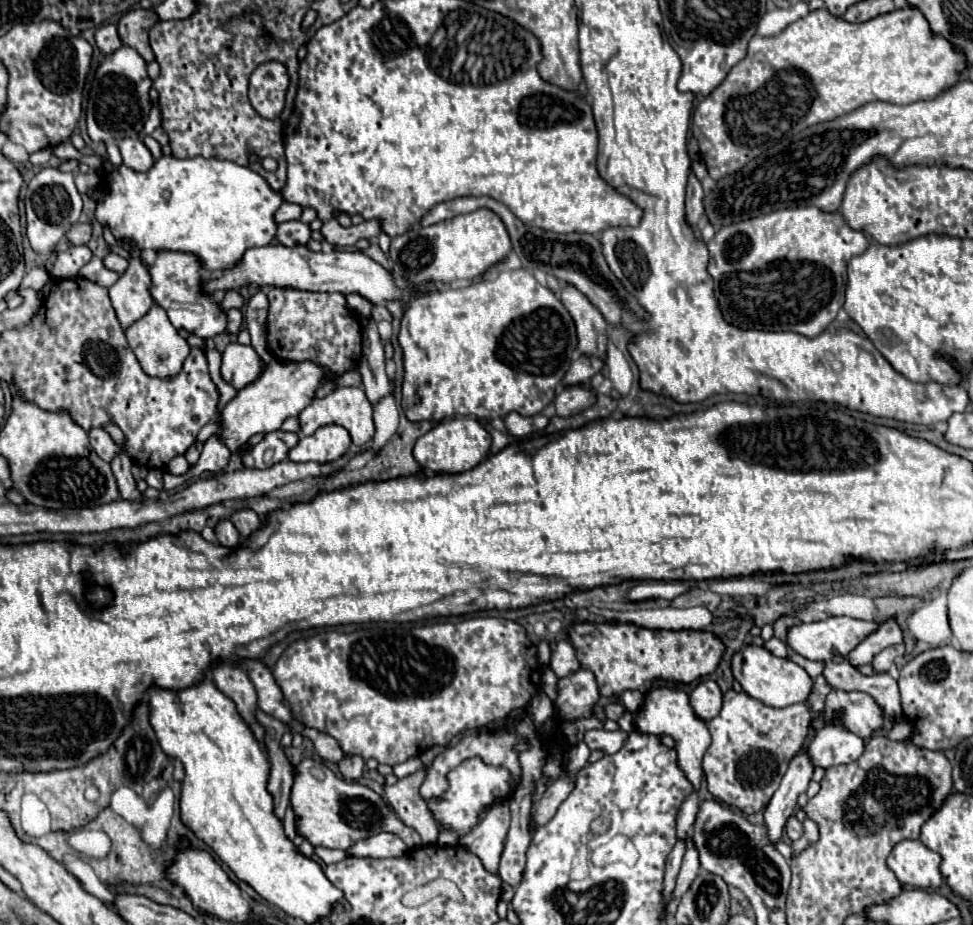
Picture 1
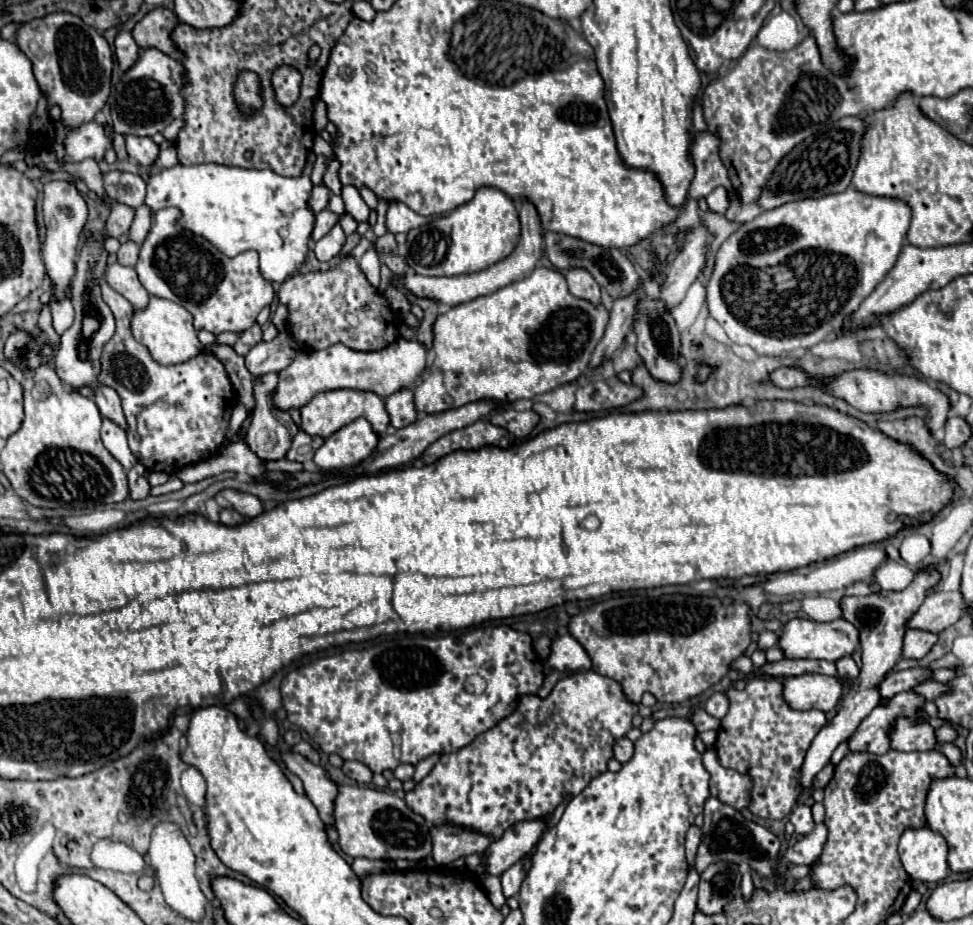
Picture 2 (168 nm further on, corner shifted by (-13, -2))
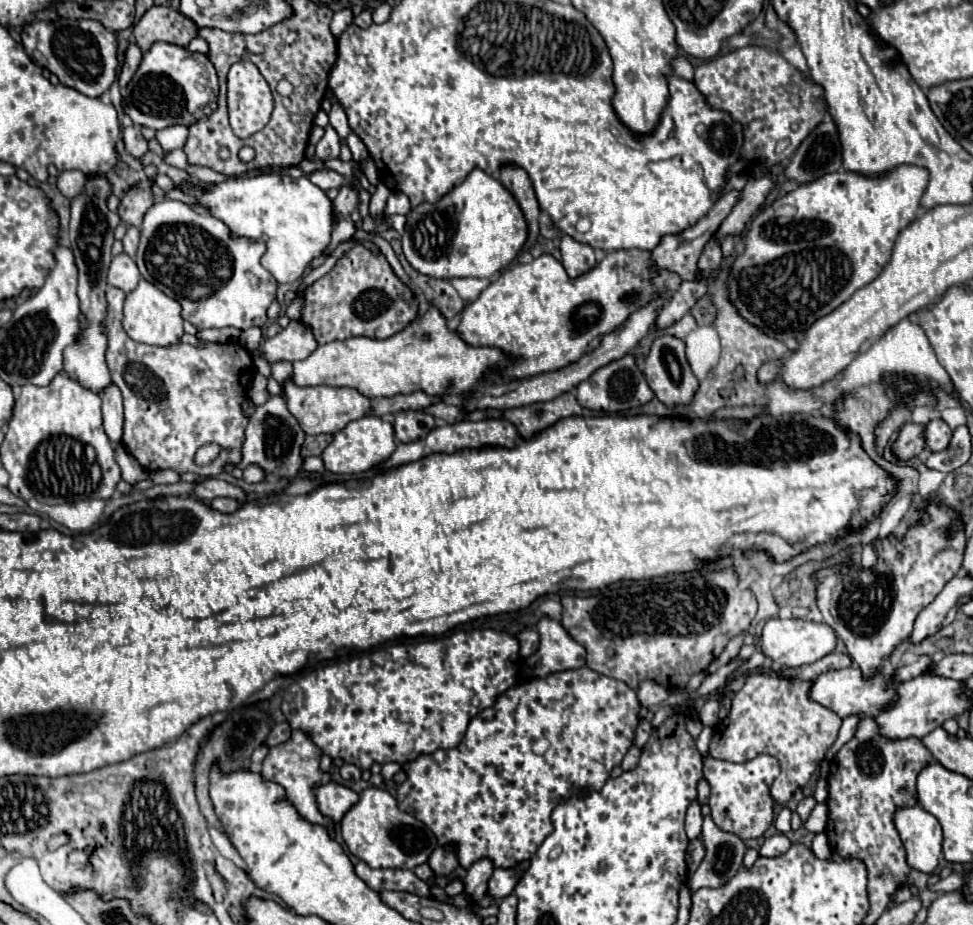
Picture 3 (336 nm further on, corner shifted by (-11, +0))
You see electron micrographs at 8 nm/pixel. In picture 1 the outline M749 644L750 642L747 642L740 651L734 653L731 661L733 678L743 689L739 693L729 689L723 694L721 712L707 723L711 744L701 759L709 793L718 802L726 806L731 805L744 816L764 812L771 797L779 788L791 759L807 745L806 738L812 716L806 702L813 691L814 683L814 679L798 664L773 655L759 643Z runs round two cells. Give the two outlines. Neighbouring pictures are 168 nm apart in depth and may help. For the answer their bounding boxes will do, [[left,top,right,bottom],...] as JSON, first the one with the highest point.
[[731,642,814,708],[701,691,812,816]]

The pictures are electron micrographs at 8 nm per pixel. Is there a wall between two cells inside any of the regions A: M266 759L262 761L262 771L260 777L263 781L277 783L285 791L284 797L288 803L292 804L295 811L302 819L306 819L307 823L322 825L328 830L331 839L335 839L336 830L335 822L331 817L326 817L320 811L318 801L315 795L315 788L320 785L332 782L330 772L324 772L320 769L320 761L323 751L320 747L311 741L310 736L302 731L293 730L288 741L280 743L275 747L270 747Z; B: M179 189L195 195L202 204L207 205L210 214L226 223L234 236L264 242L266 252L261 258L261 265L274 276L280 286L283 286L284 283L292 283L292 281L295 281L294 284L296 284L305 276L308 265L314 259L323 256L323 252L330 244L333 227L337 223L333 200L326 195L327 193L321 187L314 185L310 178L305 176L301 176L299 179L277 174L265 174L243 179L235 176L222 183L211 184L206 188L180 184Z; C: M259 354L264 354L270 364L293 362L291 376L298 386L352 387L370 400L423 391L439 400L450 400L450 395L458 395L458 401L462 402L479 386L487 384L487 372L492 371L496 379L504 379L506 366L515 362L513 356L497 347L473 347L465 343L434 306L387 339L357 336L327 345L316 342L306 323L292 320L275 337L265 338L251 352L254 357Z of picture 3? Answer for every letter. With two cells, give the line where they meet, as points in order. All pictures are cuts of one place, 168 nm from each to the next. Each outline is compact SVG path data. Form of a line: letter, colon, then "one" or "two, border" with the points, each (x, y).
A: one
B: one
C: two, border (319, 345), (307, 357), (293, 362)

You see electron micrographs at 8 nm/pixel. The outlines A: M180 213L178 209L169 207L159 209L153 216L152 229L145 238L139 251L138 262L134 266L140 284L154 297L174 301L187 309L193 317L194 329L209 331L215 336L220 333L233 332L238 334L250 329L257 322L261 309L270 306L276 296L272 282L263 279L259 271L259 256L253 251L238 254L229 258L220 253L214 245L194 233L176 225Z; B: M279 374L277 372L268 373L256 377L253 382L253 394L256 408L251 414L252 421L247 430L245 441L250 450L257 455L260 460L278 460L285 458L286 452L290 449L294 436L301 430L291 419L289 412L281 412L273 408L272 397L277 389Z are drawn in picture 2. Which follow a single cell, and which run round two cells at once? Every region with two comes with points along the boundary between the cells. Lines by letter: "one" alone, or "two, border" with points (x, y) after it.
A: one
B: one

